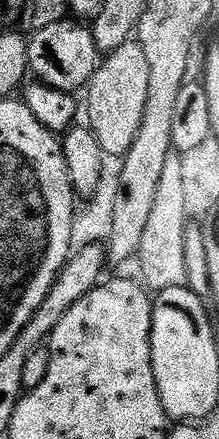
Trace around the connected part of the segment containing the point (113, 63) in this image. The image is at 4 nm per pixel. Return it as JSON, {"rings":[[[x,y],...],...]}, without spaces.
{"rings":[[[140,42],[119,46],[98,63],[87,85],[87,127],[95,134],[106,157],[123,158],[131,150],[135,134],[139,134],[139,126],[143,126],[143,110],[147,110],[147,86],[150,82],[151,70],[147,66],[147,54],[143,54]]]}

